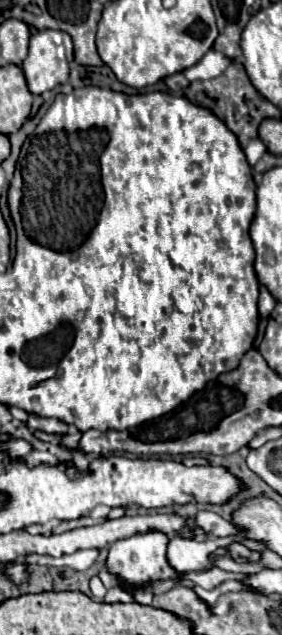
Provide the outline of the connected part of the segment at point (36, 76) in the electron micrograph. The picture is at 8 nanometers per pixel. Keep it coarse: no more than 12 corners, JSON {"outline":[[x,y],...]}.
{"outline":[[45,29],[30,37],[24,75],[32,95],[69,79],[73,42]]}

